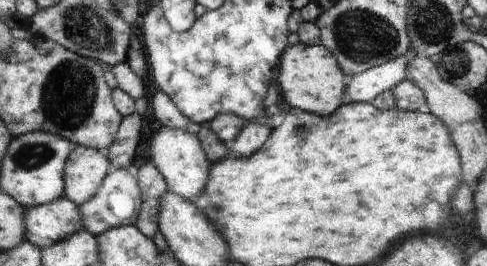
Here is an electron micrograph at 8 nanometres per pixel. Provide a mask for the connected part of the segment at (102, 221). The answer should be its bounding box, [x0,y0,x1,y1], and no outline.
[81,168,143,236]

